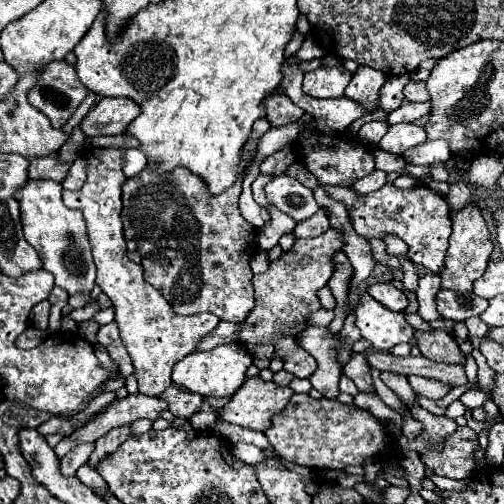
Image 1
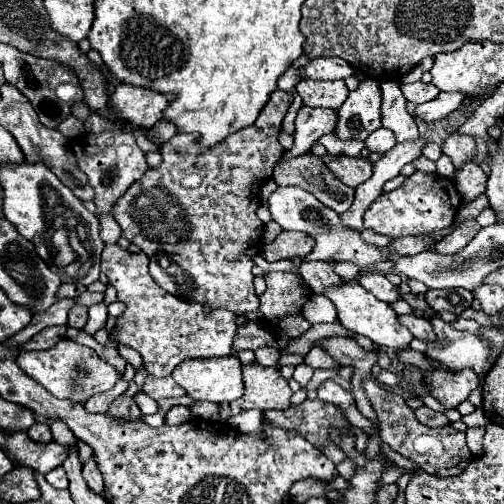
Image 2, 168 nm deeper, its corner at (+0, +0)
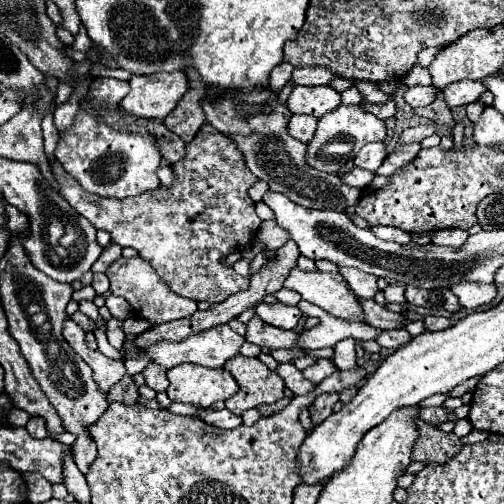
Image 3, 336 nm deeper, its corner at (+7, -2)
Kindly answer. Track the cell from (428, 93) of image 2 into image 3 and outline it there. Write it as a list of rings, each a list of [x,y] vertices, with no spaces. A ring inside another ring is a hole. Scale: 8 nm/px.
[[[410,86],[404,90],[404,100],[412,108],[428,106],[436,100],[436,90],[432,86]]]

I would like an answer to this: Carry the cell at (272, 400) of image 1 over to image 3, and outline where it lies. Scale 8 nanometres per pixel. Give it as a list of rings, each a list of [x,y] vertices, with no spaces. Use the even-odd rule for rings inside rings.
[[[238,354],[228,360],[224,368],[236,378],[240,386],[236,396],[226,400],[226,408],[230,412],[240,416],[248,408],[274,404],[284,398],[284,380],[276,372],[268,370],[258,358],[246,358]]]

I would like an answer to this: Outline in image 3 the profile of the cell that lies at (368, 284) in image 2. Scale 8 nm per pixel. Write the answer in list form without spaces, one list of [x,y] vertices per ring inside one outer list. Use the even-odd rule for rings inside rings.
[[[340,268],[340,274],[346,278],[346,282],[350,284],[350,288],[356,292],[356,296],[360,298],[374,298],[376,292],[380,290],[376,284],[376,276],[366,274],[362,270],[354,270],[354,268]]]

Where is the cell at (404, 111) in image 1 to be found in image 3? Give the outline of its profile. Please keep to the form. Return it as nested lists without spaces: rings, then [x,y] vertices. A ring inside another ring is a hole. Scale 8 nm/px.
[[[462,80],[462,82],[454,82],[454,84],[446,86],[442,90],[442,94],[444,94],[444,102],[448,104],[448,108],[456,108],[456,106],[462,106],[462,104],[476,102],[484,90],[486,88],[484,88],[482,82]]]

